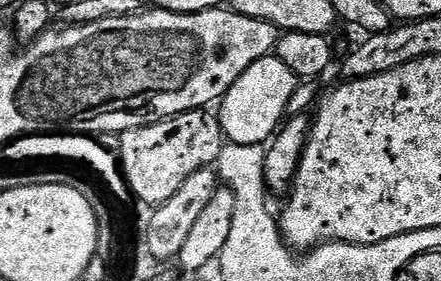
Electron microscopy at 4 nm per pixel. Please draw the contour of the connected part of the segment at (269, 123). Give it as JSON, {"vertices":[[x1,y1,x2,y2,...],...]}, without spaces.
{"vertices":[[268,56,249,64,218,103,217,117,224,139,236,146,263,146,278,131,287,114,289,100,293,100,293,92,300,85,300,79,280,58]]}

